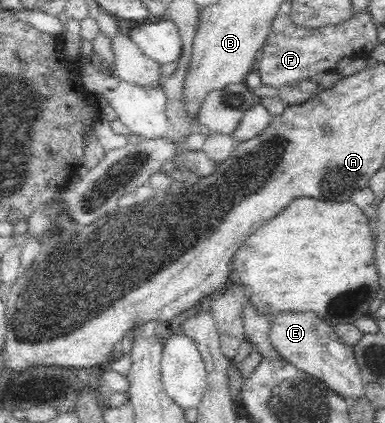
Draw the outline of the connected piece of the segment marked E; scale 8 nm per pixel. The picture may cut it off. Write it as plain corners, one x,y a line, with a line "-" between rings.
311,312
275,314
271,318
268,341
282,359
325,382
329,390
339,394
343,399
350,397
355,402
364,398
366,381
360,374
352,346
339,339
331,323
322,320
317,314

